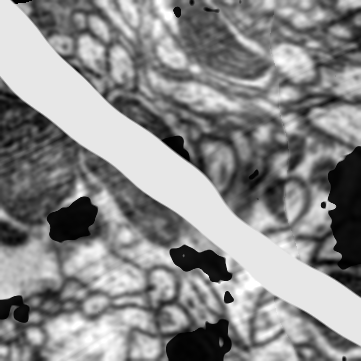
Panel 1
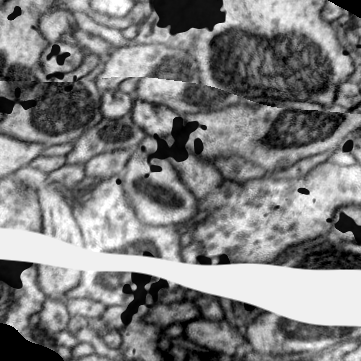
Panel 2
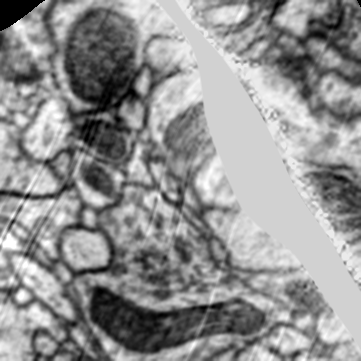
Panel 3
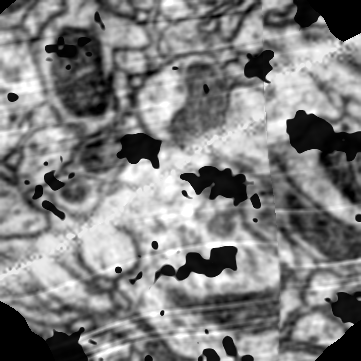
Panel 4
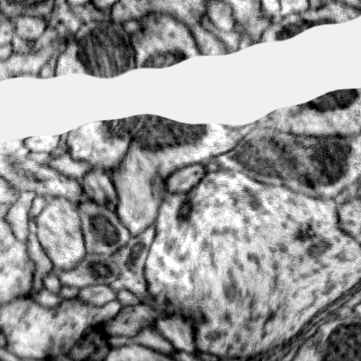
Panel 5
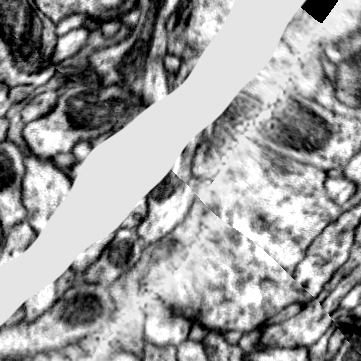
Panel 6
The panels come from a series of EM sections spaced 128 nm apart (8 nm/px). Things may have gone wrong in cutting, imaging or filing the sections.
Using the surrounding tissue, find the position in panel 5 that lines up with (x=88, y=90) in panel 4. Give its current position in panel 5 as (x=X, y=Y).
(x=41, y=180)

